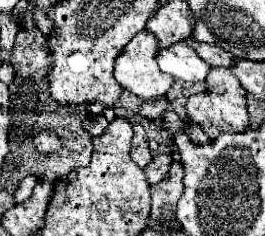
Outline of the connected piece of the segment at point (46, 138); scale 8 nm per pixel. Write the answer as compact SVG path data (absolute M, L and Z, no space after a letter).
M40 132L36 134L34 138L34 144L38 150L44 150L44 152L54 152L54 150L60 150L60 140L54 132Z

